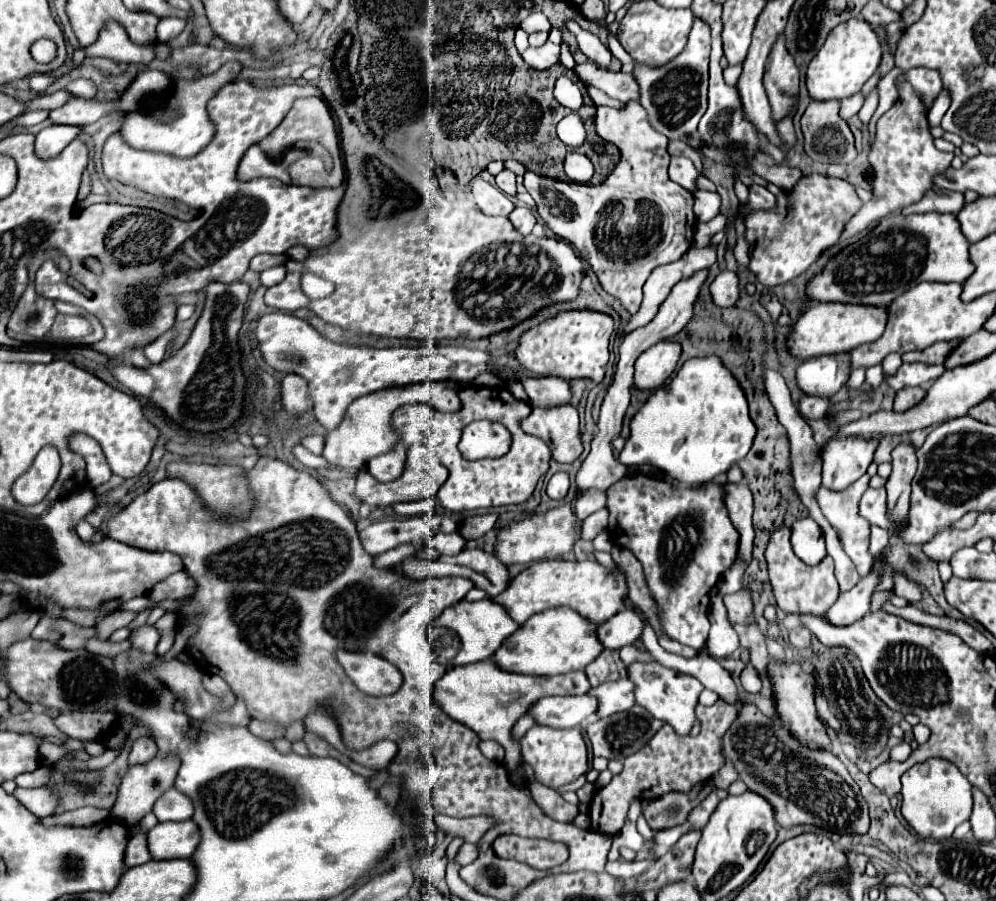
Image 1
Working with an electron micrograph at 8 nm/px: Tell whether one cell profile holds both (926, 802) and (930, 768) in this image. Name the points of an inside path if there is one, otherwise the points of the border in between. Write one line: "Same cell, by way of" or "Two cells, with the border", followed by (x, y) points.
Same cell, by way of (938, 784)

